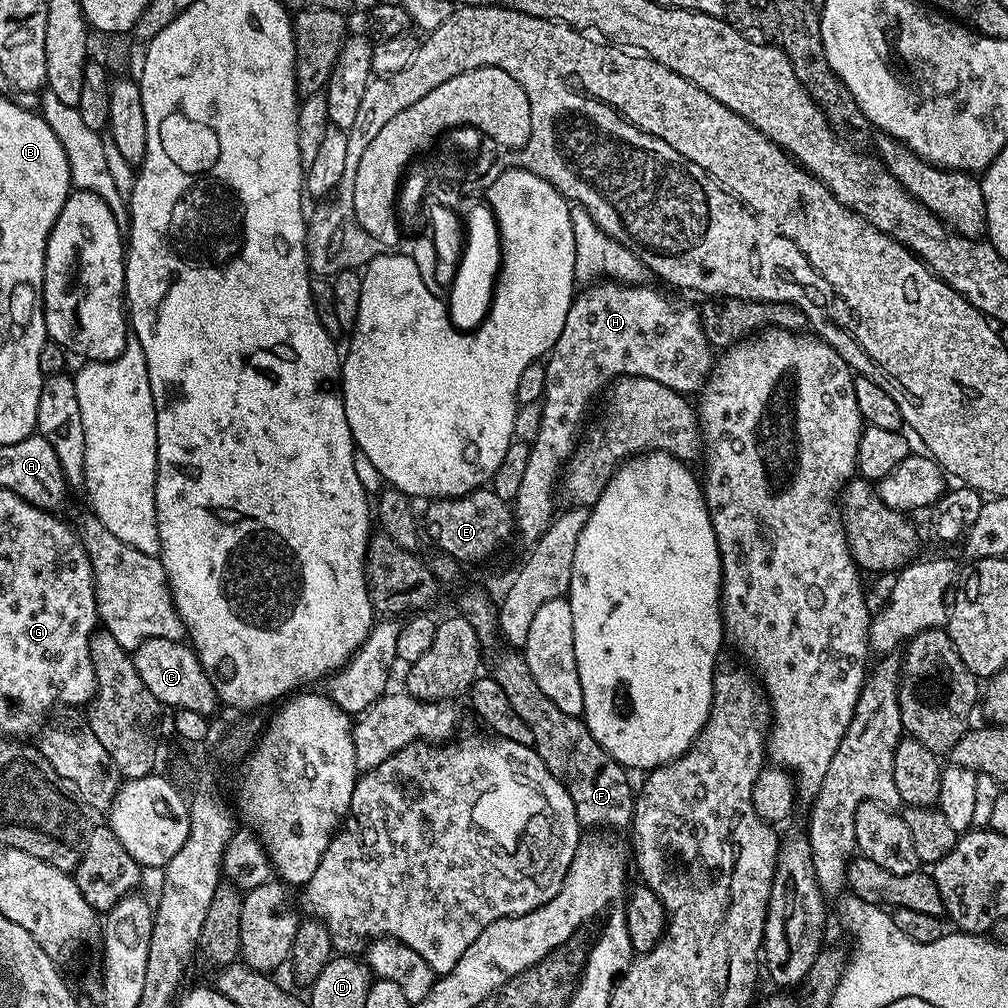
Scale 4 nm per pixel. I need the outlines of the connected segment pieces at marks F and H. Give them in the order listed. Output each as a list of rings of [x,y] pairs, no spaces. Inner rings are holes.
[[[523,655],[498,657],[490,676],[498,682],[506,702],[524,723],[531,747],[535,748],[544,765],[572,795],[577,821],[584,826],[593,824],[596,828],[627,829],[632,824],[634,788],[624,781],[625,769],[598,746],[583,719],[562,714],[562,710],[558,710],[558,706],[554,706],[554,702],[550,702],[542,690],[538,690],[534,678],[530,678]]]
[[[596,282],[585,288],[588,288],[585,292],[577,291],[573,295],[572,308],[566,314],[562,332],[546,357],[542,422],[534,441],[537,453],[547,448],[561,448],[571,453],[572,443],[576,440],[576,427],[588,408],[588,399],[599,388],[607,389],[617,378],[645,376],[673,388],[675,392],[689,394],[703,385],[714,364],[714,352],[704,335],[701,313],[695,312],[690,305],[672,300],[652,288],[626,286],[624,282]]]

